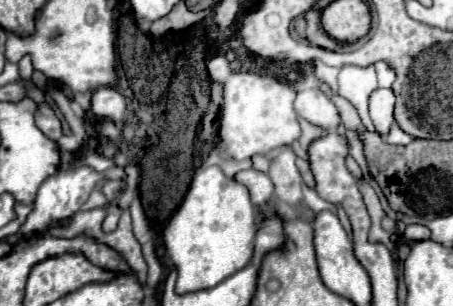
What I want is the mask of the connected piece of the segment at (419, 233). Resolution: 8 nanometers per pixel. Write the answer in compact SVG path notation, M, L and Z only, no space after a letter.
M408 225L406 231L404 231L404 237L414 239L414 241L424 241L424 239L430 237L430 231L424 225Z

